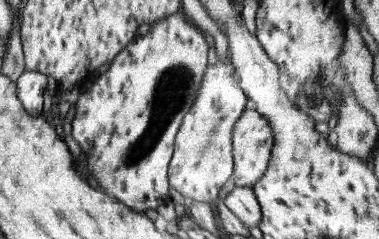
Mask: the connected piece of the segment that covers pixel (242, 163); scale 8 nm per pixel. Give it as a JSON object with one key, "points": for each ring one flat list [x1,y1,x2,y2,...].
{"points":[[248,106,232,127,233,178,236,187,252,187,266,172,274,131,256,109]]}

